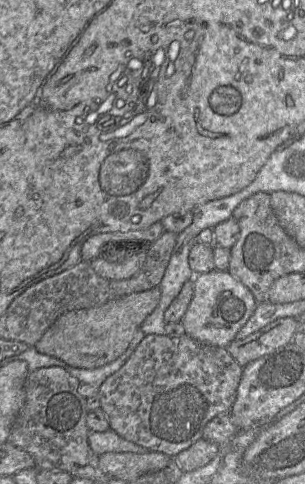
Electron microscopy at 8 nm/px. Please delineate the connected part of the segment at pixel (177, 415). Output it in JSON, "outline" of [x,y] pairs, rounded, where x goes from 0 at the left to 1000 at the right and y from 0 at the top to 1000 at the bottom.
{"outline":[[[482,692],[420,744],[325,800],[328,843],[348,855],[361,886],[400,905],[489,932],[574,944],[662,905],[679,874],[754,849],[770,831],[797,758],[738,717],[682,713],[616,692]]]}

